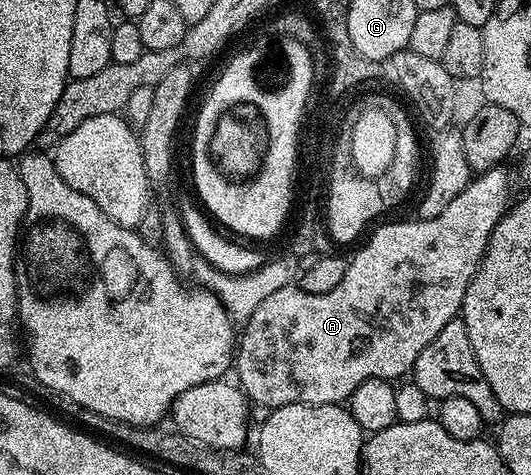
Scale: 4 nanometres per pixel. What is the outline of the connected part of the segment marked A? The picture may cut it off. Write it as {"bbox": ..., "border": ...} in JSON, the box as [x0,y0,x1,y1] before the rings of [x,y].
{"bbox":[234,165,513,409],"border":[[[503,165],[491,167],[489,171],[481,171],[473,178],[472,182],[466,185],[466,189],[462,189],[462,193],[458,193],[458,197],[454,197],[454,201],[450,201],[450,205],[446,205],[446,209],[442,209],[442,213],[438,213],[438,217],[433,219],[416,217],[413,218],[414,220],[404,219],[401,223],[381,222],[363,240],[364,248],[356,256],[351,256],[348,259],[346,277],[342,277],[342,281],[338,285],[334,285],[334,289],[330,289],[330,293],[306,293],[299,285],[278,289],[278,293],[270,293],[270,297],[266,297],[266,301],[262,301],[262,305],[258,305],[258,309],[254,309],[250,318],[243,320],[244,332],[241,330],[238,335],[238,346],[234,351],[234,375],[236,371],[237,377],[235,376],[235,378],[238,380],[240,390],[248,396],[253,404],[261,403],[264,409],[275,409],[295,403],[305,403],[306,405],[338,403],[344,405],[351,399],[354,389],[358,389],[358,385],[362,385],[362,381],[371,379],[396,381],[404,377],[399,377],[399,375],[404,375],[407,371],[409,374],[415,368],[422,349],[426,349],[426,345],[430,345],[430,341],[434,341],[434,337],[438,337],[438,333],[442,333],[442,329],[446,329],[446,325],[451,319],[460,315],[460,306],[464,300],[466,289],[470,285],[474,273],[480,267],[480,262],[486,253],[488,242],[498,221],[508,212],[510,200],[513,198],[511,195],[512,183],[508,180],[508,171]]]}

